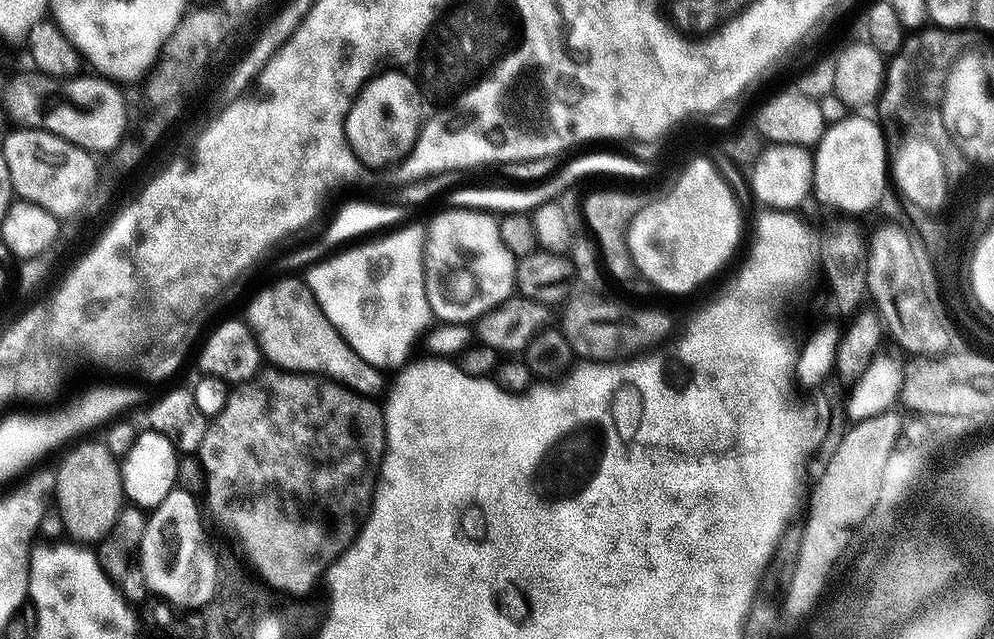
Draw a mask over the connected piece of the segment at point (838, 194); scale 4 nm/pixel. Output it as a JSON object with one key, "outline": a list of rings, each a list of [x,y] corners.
{"outline":[[[848,114],[836,124],[828,124],[822,138],[814,145],[812,157],[811,195],[824,208],[837,208],[840,212],[866,212],[883,198],[884,187],[890,184],[890,148],[885,132],[875,119],[867,120],[864,114]]]}

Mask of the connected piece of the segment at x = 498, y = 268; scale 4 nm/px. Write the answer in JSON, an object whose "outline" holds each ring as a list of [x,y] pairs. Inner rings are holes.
{"outline":[[[449,208],[441,211],[433,218],[432,225],[430,223],[427,225],[424,237],[424,285],[426,286],[426,302],[430,302],[430,310],[437,321],[446,324],[471,325],[473,322],[479,320],[481,316],[487,315],[488,312],[494,310],[502,302],[506,302],[514,295],[517,257],[513,256],[512,252],[503,244],[499,234],[500,225],[495,215],[485,211],[473,211],[471,208]]]}

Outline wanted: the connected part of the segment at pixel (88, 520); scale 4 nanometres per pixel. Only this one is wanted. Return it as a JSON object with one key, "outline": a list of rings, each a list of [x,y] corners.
{"outline":[[[65,454],[61,455],[59,460],[60,465],[54,468],[56,475],[54,508],[56,504],[61,522],[72,534],[73,541],[103,541],[107,537],[104,535],[116,528],[118,514],[126,504],[122,482],[112,484],[112,476],[116,476],[120,471],[120,464],[112,468],[113,460],[71,460]]]}

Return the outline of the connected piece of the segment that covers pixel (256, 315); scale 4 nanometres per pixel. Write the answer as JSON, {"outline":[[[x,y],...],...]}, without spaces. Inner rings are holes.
{"outline":[[[288,276],[285,280],[276,280],[273,284],[268,284],[252,301],[248,304],[248,316],[246,315],[246,323],[249,328],[251,328],[252,333],[256,336],[256,341],[260,346],[260,350],[263,359],[267,361],[269,365],[275,366],[277,368],[283,368],[285,372],[311,372],[317,376],[326,376],[329,380],[337,380],[339,384],[344,384],[348,388],[353,388],[354,391],[359,392],[361,396],[366,396],[369,398],[379,397],[379,392],[386,388],[386,380],[384,384],[385,373],[379,368],[370,366],[370,362],[366,362],[362,358],[358,358],[358,354],[353,350],[353,348],[346,343],[342,338],[342,334],[333,326],[330,322],[330,318],[326,318],[326,314],[322,314],[322,310],[318,306],[318,302],[314,298],[314,294],[310,289],[308,289],[307,283],[303,279],[295,280],[294,277]]]}

